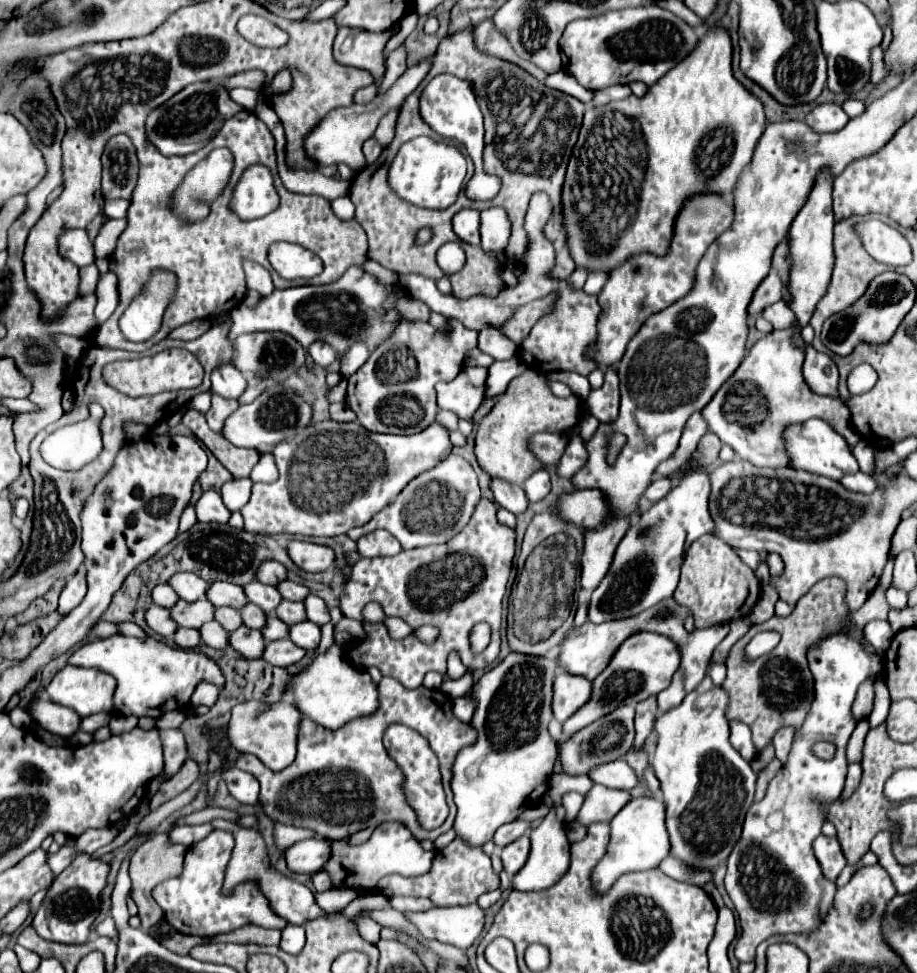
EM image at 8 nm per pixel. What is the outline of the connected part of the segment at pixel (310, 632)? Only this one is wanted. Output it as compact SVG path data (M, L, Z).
M304 621L300 625L290 627L290 639L302 649L316 649L320 645L320 637L322 637L320 625L312 621Z

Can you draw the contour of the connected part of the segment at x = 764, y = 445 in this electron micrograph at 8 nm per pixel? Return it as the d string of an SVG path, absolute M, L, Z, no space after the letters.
M794 327L788 331L772 331L762 337L744 357L736 373L718 389L712 401L700 411L708 427L730 445L738 457L750 461L756 467L790 467L790 457L784 449L784 431L790 425L820 417L838 431L850 449L860 441L856 427L846 413L846 407L832 397L814 395L802 379L804 353L792 345Z

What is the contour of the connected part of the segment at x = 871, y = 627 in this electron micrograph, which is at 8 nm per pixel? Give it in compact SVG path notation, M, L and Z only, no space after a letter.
M870 621L864 627L864 637L870 641L870 645L874 647L876 655L884 655L890 641L892 641L892 629L888 621Z

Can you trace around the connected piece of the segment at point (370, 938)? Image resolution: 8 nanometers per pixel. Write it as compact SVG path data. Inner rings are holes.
M354 919L354 921L356 921L356 925L358 925L358 929L360 929L360 935L362 935L368 943L378 943L378 939L380 939L380 929L382 929L380 923L376 923L374 919L364 919L364 921Z

